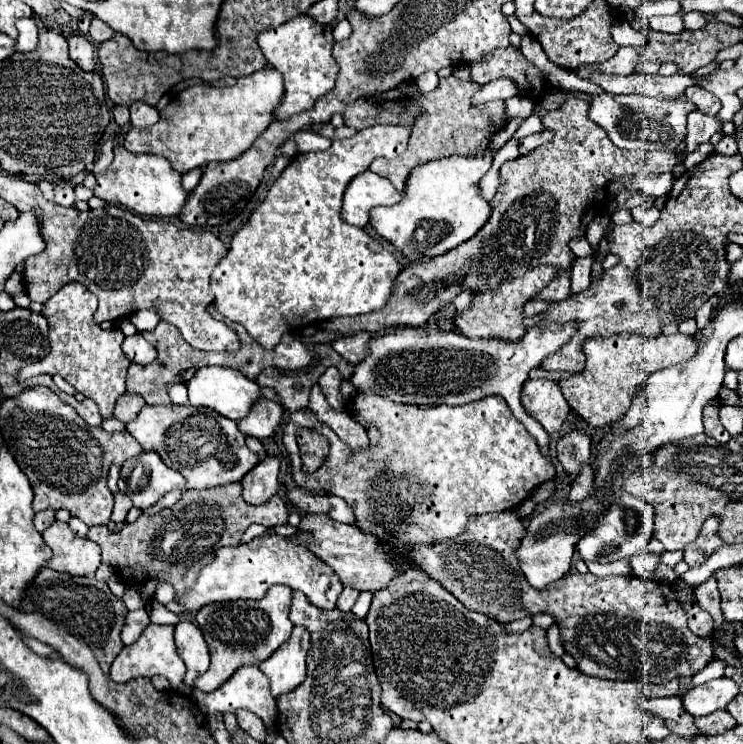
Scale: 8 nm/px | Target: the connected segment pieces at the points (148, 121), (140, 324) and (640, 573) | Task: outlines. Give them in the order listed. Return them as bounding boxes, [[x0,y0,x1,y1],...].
[[131,103,159,129],[129,307,161,333],[631,553,659,579]]

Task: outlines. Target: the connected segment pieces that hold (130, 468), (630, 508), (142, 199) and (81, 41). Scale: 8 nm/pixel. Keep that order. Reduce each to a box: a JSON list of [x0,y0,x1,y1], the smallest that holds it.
[[119,451,185,509],[577,493,653,563],[93,147,187,217],[67,35,95,71]]

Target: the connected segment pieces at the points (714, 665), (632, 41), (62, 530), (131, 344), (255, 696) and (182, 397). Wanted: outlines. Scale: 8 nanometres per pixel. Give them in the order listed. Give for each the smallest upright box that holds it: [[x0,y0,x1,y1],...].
[[688,661,727,689],[611,21,647,47],[43,521,101,575],[123,333,157,365],[193,667,277,727],[167,383,187,405]]

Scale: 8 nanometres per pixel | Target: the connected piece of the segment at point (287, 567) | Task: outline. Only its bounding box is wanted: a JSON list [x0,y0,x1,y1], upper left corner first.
[175,533,343,613]

